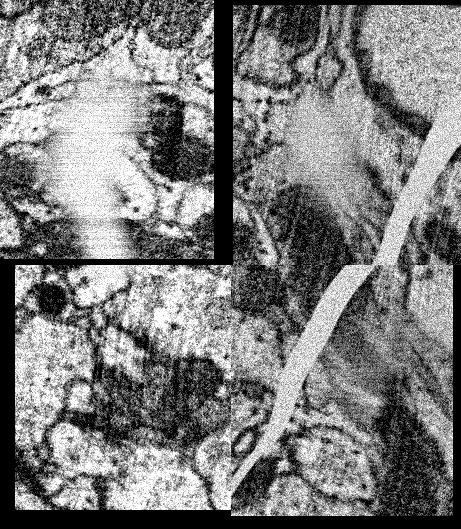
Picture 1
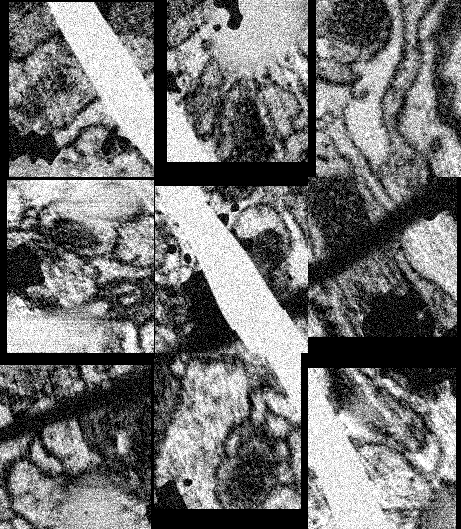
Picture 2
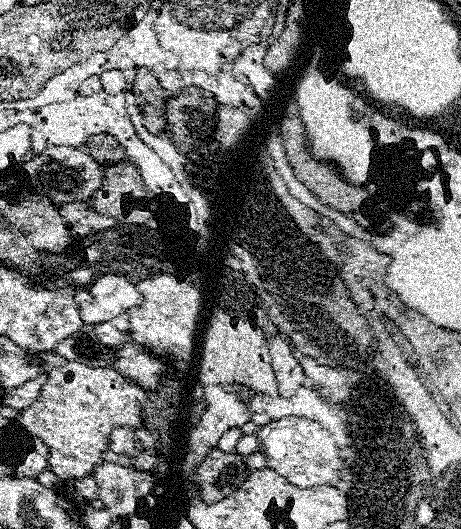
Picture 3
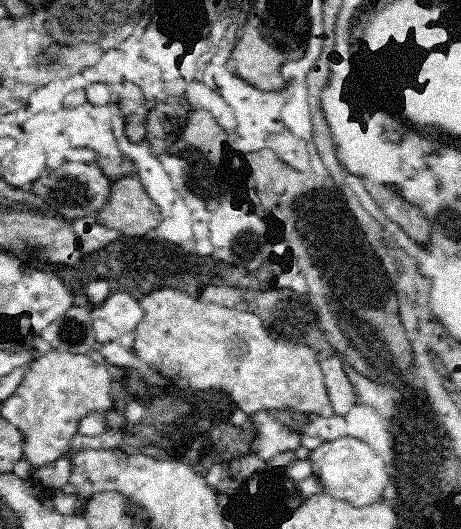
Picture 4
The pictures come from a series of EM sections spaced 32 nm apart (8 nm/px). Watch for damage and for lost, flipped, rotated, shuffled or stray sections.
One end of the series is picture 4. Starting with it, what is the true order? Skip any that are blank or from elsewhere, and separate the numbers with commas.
4, 3, 1, 2

